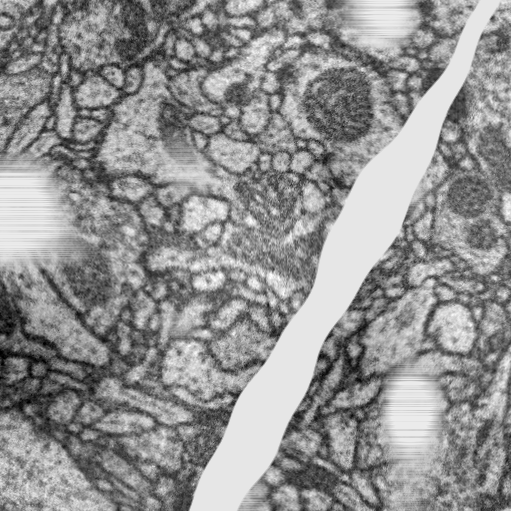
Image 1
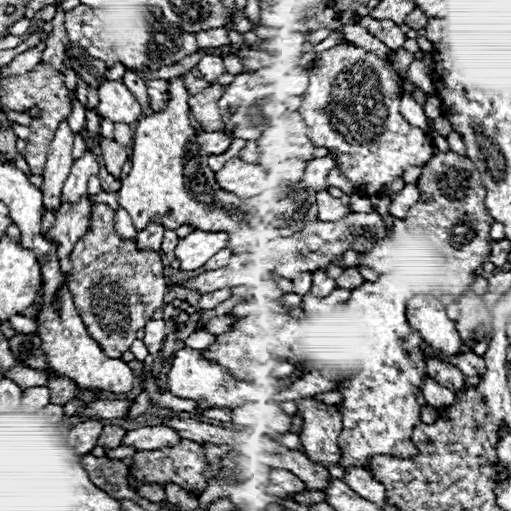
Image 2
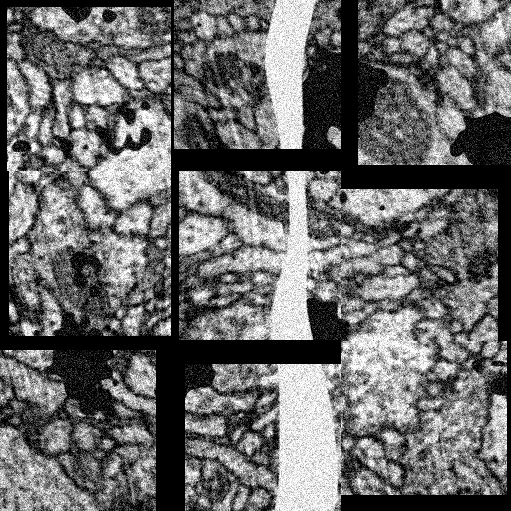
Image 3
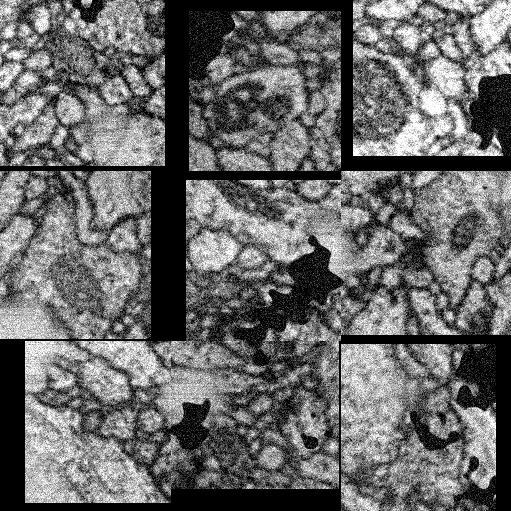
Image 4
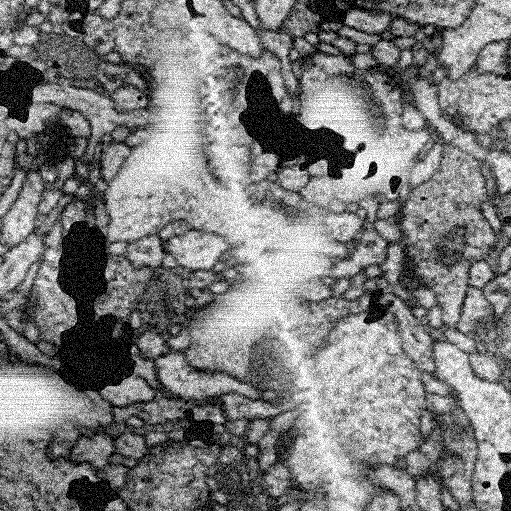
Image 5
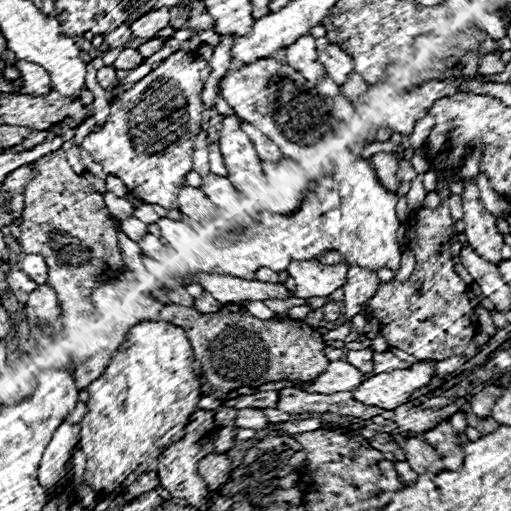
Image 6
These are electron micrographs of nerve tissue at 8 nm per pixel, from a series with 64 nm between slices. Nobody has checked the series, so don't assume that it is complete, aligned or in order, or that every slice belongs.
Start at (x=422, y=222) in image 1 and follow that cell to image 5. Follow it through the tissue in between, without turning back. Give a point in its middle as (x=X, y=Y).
(x=427, y=168)

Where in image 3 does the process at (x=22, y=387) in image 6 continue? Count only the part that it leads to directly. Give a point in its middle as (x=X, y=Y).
(x=490, y=348)

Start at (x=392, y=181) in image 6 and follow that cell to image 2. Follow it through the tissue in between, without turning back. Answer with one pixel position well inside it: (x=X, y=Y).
(x=114, y=154)

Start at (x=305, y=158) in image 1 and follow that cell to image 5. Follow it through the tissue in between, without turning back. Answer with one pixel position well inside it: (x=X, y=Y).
(x=321, y=191)

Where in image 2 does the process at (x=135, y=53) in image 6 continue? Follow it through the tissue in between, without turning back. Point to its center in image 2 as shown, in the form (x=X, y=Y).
(x=390, y=34)

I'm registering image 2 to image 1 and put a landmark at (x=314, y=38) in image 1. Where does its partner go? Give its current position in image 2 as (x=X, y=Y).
(x=340, y=28)

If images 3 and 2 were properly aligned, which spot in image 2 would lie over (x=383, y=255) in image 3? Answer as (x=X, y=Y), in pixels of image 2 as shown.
(x=367, y=222)

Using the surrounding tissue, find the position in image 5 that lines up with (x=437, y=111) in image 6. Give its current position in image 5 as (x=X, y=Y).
(x=73, y=115)

